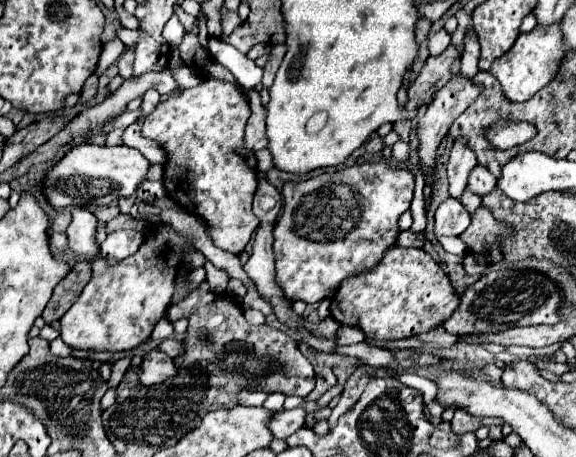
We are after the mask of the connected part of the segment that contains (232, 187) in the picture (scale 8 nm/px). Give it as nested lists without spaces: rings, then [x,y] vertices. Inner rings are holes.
[[[201,80],[199,86],[183,90],[179,96],[161,102],[153,114],[147,116],[143,122],[145,138],[155,140],[167,150],[167,164],[165,164],[165,188],[167,194],[185,206],[189,212],[201,216],[211,226],[213,244],[221,250],[241,254],[241,250],[251,240],[251,234],[257,230],[259,220],[251,210],[253,194],[257,188],[257,160],[252,151],[248,156],[239,156],[239,148],[243,146],[243,130],[247,124],[251,110],[247,98],[229,82],[225,80]]]

